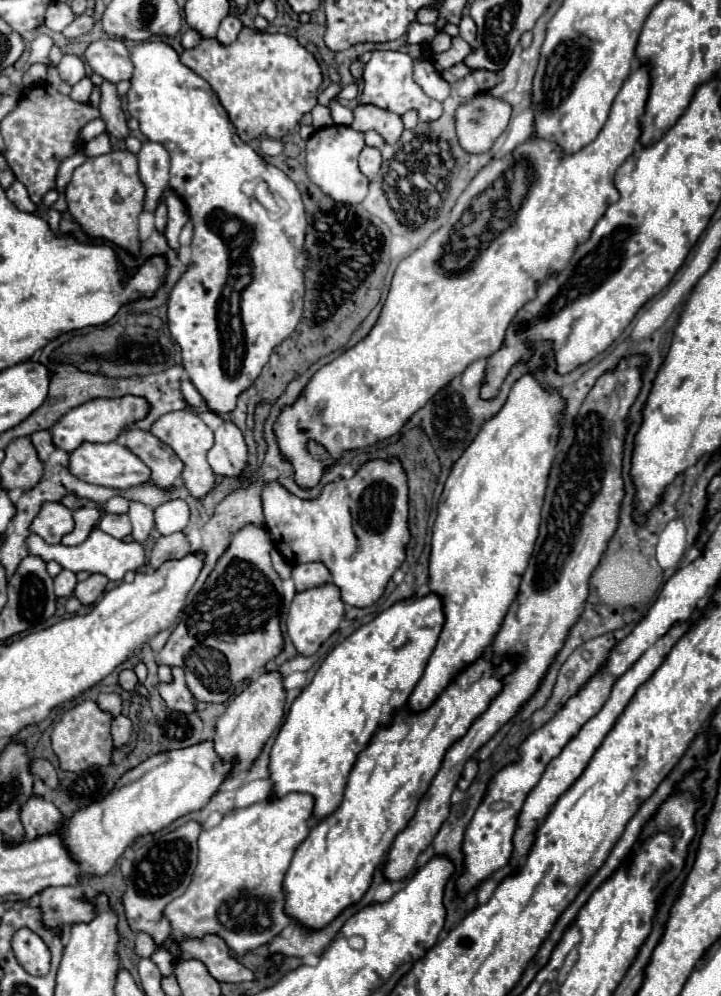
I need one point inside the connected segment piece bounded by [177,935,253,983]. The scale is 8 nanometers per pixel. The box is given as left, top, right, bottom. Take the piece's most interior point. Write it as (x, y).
(211, 951)

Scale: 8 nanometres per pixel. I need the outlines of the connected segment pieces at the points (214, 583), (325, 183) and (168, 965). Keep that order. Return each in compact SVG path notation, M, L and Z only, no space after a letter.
M245 525L243 529L239 529L233 535L225 553L217 559L217 565L207 577L203 589L183 609L175 631L171 633L169 641L159 653L157 663L165 663L169 667L173 665L183 667L187 675L187 687L191 689L197 701L225 703L239 681L245 681L247 677L257 673L261 667L265 667L267 661L275 659L277 653L283 649L283 635L279 629L283 591L281 591L281 577L271 565L269 557L271 549L273 549L273 539L267 529L255 525Z
M331 125L315 131L307 141L307 175L329 197L341 203L361 203L369 189L369 179L359 171L357 157L365 147L363 135L345 125Z
M157 949L157 951L153 953L153 963L159 967L159 971L161 971L163 975L171 975L173 969L175 969L175 965L173 965L173 955L171 955L169 951L165 951L165 949Z

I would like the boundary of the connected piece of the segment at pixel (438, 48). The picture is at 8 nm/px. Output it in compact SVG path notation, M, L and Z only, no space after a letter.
M439 33L431 43L431 48L435 54L442 53L450 49L452 37L446 33Z

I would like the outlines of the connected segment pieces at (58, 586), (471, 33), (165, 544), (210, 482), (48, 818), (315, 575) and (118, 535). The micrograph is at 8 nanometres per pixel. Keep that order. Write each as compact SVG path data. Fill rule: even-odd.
M63 569L63 571L55 577L55 595L67 599L67 597L73 595L75 585L77 585L77 575L75 575L73 571Z
M463 15L461 23L459 23L459 31L461 31L461 37L463 37L467 43L473 43L473 41L475 41L477 27L475 27L475 21L473 21L469 15Z
M181 531L167 537L159 537L159 541L153 547L149 567L159 569L165 561L171 561L173 557L185 557L185 553L191 553L191 545Z
M183 409L183 411L173 411L173 413L163 415L159 421L153 423L151 433L157 439L161 439L163 443L167 443L169 447L173 447L173 451L185 463L183 481L185 481L185 487L189 489L189 493L197 499L203 499L207 493L211 493L211 489L215 487L215 473L209 469L207 453L213 447L213 431L193 411Z
M29 797L25 805L21 805L21 823L25 827L25 837L35 839L37 835L45 835L61 829L63 815L59 809L47 801L45 797Z
M311 561L311 563L301 563L293 567L293 581L297 591L303 591L307 587L317 587L323 583L331 581L329 569L321 565L321 561Z
M107 513L101 521L99 521L99 529L109 533L111 537L115 539L123 539L125 535L131 533L131 523L129 523L129 517L127 515L113 515L113 513Z

